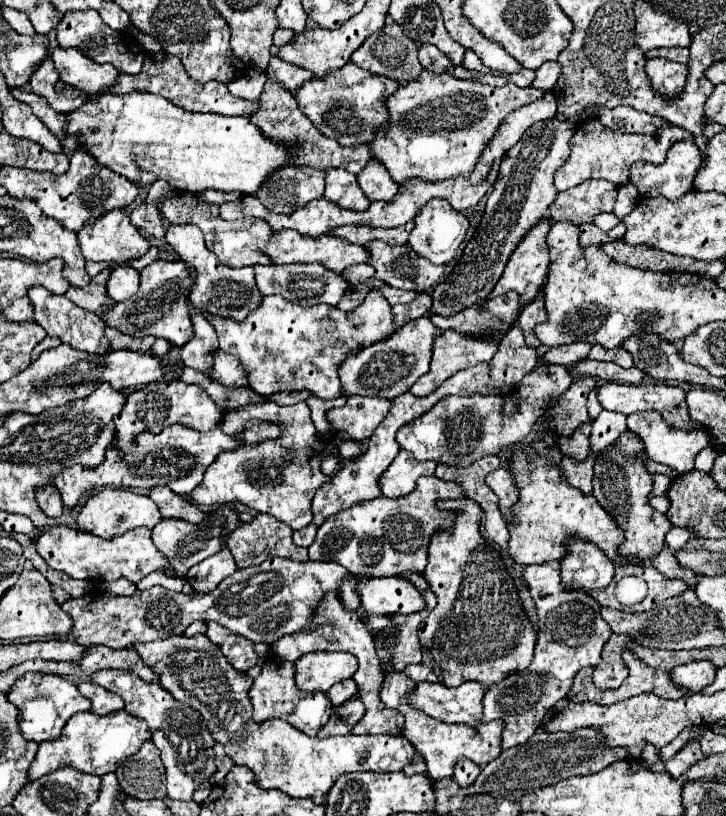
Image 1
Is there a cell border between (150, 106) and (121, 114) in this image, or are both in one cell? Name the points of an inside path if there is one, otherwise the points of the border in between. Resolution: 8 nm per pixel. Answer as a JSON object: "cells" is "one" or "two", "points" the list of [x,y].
{"cells":"one","points":[[136,116]]}

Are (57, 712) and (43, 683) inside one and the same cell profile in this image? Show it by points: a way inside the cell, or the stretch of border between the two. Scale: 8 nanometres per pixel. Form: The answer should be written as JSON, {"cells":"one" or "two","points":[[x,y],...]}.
{"cells":"one","points":[[58,704]]}

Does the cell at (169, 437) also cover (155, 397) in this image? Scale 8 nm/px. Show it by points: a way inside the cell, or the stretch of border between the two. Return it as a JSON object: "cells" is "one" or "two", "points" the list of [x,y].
{"cells":"two","points":[[168,426],[181,424],[192,428],[192,430],[198,430],[198,432],[209,432],[220,424]]}

